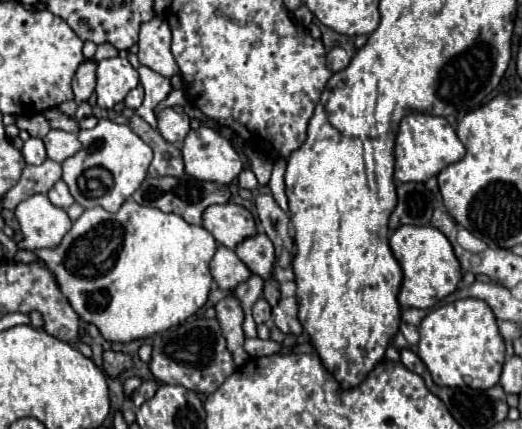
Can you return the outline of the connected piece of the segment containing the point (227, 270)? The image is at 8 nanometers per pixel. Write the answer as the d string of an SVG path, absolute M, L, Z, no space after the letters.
M218 246L210 262L210 272L222 290L234 290L240 282L250 278L250 270L238 260L236 252L226 246Z

